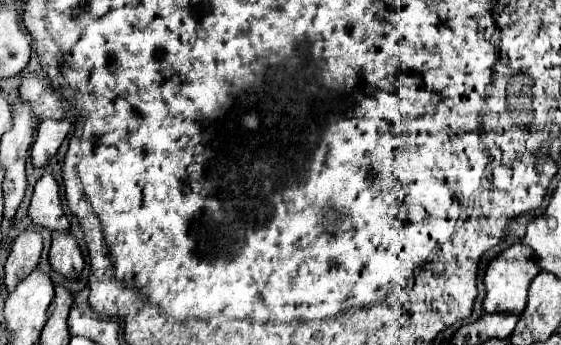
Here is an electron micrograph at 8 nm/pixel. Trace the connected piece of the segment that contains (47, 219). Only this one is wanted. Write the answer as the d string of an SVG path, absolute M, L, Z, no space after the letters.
M49 172L35 184L35 192L29 204L29 218L35 226L49 232L61 232L69 228L69 220L61 208L57 180Z

